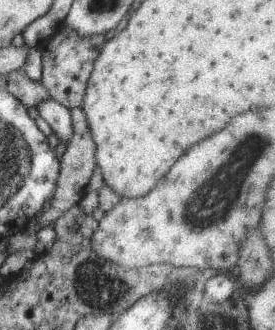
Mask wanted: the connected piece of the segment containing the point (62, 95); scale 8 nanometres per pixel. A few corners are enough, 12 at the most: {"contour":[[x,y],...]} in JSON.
{"contour":[[64,22],[42,42],[40,82],[51,99],[83,108],[105,34]]}

